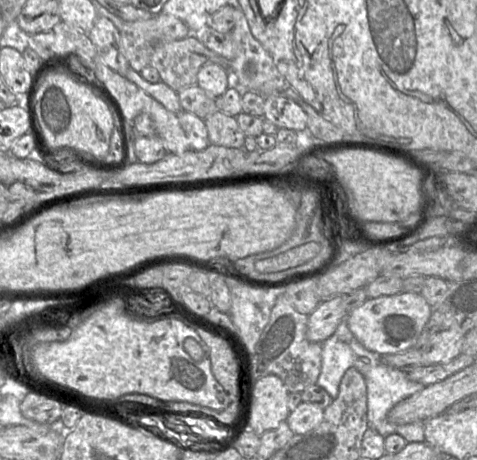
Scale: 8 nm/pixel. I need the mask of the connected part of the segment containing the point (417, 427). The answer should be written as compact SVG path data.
M346 318L338 325L332 336L322 343L322 362L316 384L322 387L334 400L339 392L340 381L349 368L357 369L365 379L367 389L367 420L371 428L382 436L390 433L401 435L407 442L424 442L424 422L394 425L387 420L391 408L403 399L422 390L425 385L410 380L406 372L383 362L381 355L365 348L350 331Z

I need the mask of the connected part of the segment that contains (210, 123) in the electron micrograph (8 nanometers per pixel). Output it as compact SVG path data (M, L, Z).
M219 110L214 111L205 121L211 145L227 148L243 148L246 135L241 131L236 117Z

